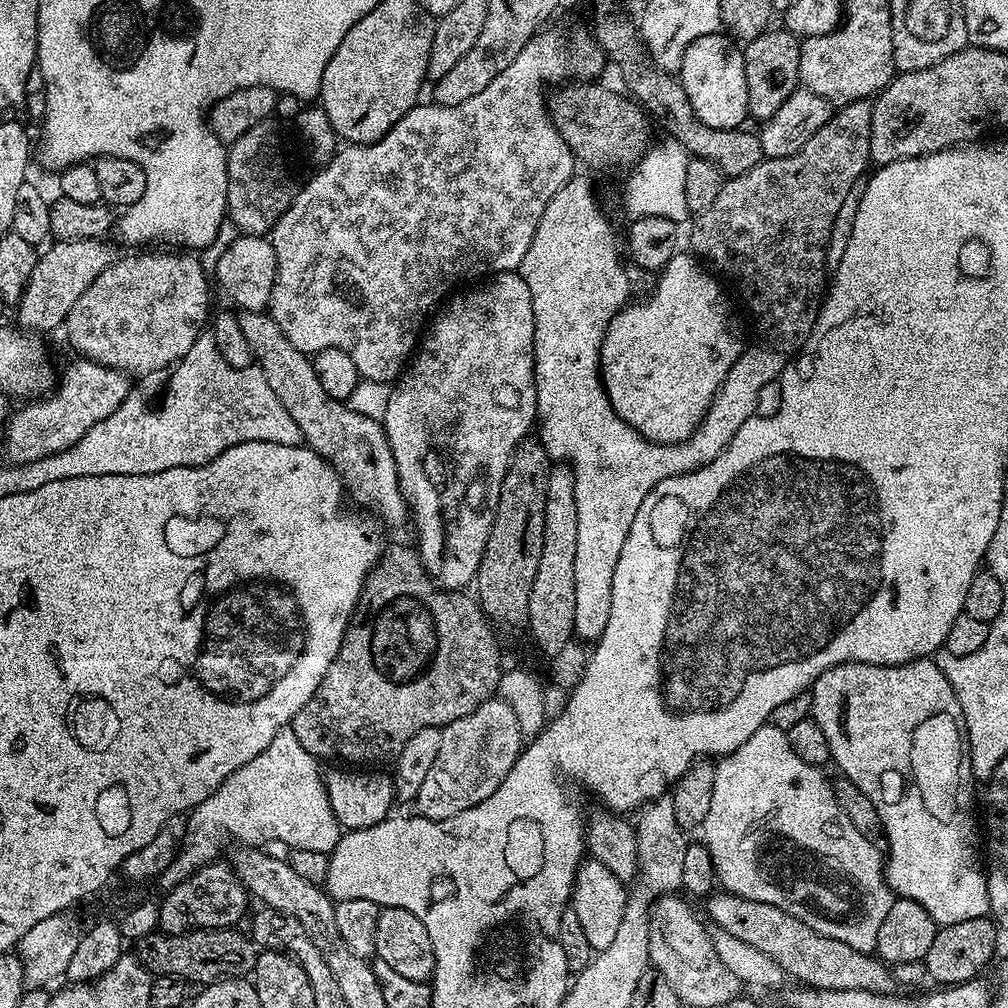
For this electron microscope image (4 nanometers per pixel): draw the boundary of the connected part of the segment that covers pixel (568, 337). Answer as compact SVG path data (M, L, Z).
M580 175L571 176L566 186L550 198L550 206L546 206L546 211L542 213L538 230L534 230L534 242L530 242L530 250L526 250L526 258L522 258L518 271L526 286L530 286L530 298L534 302L538 439L553 461L570 462L574 474L574 498L580 496L580 500L584 500L584 488L588 488L588 504L580 504L578 532L588 532L588 524L592 524L592 532L604 532L604 536L600 536L600 544L604 544L600 552L604 552L604 556L608 556L608 552L616 556L616 552L622 554L622 542L626 542L627 538L624 532L630 534L628 520L634 522L638 506L642 506L642 498L646 498L658 482L671 476L681 476L683 472L693 472L696 468L705 468L711 460L718 458L730 438L738 434L738 428L757 415L760 395L767 384L775 385L779 381L786 356L769 346L745 347L716 391L704 421L696 427L689 440L678 444L657 444L654 440L647 440L616 415L610 398L604 392L600 375L600 347L610 322L629 303L628 274L626 264L620 261L616 240L612 237L612 224L604 217L596 201L591 182Z

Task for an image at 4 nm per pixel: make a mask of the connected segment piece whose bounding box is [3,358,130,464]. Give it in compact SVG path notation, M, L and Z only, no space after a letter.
M76 358L65 372L59 373L51 392L33 399L21 412L13 411L3 429L4 456L10 464L36 462L77 444L98 422L105 420L122 406L130 391L129 377L124 373L102 366L93 360Z

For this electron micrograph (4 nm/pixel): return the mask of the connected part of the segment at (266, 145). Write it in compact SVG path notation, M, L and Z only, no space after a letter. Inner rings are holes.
M269 118L258 122L242 138L231 141L228 150L228 215L227 219L245 236L267 237L273 226L292 205L298 183L288 169L288 156L280 141L277 121Z

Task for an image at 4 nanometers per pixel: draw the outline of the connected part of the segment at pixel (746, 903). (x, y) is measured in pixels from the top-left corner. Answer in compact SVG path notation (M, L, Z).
M723 890L709 895L706 903L708 916L716 928L726 930L726 934L734 934L734 938L762 950L766 958L774 958L774 962L782 966L785 977L792 979L793 976L800 980L796 982L801 985L822 990L866 990L883 996L897 991L892 968L879 956L854 950L846 946L846 942L838 942L838 938L820 936L818 930L810 930L806 922L786 914L786 910L778 906L747 900Z

